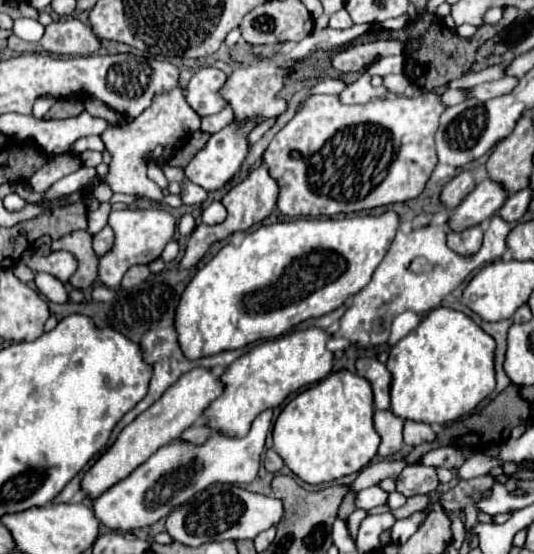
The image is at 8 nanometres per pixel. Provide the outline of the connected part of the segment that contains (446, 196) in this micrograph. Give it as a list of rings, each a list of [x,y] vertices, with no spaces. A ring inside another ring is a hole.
[[[460,171],[460,173],[442,189],[440,201],[442,201],[448,209],[454,209],[474,187],[476,187],[474,171]]]

